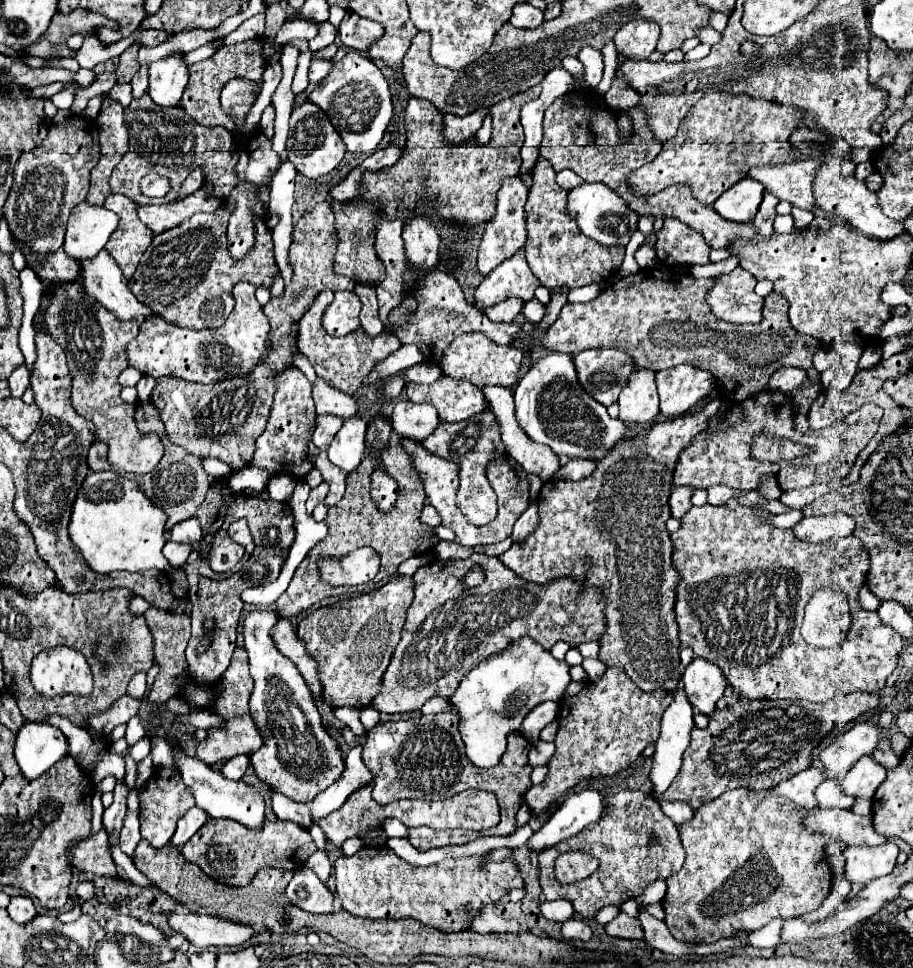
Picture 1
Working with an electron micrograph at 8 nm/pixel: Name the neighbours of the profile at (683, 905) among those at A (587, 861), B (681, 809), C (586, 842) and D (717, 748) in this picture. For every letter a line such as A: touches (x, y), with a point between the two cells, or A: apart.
A: apart
B: touches (688, 822)
C: touches (684, 854)
D: touches (730, 789)

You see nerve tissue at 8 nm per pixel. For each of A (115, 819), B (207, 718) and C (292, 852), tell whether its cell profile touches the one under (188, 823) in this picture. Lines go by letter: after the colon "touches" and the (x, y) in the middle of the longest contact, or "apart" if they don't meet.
A: apart
B: apart
C: touches (195, 834)

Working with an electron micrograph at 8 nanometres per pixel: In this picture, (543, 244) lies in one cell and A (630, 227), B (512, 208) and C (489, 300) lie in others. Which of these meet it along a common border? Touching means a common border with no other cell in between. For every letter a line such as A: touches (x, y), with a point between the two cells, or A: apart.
A: touches (581, 230)
B: touches (525, 213)
C: touches (529, 267)

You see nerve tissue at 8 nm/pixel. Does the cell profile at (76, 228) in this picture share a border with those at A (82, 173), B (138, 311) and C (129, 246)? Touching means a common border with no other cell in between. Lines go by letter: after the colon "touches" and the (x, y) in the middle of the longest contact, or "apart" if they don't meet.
A: touches (67, 221)
B: touches (92, 257)
C: touches (117, 223)

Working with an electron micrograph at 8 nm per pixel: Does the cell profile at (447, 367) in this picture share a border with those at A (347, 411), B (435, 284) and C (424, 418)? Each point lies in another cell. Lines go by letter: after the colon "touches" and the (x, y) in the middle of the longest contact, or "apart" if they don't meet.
A: apart
B: touches (473, 332)
C: apart

